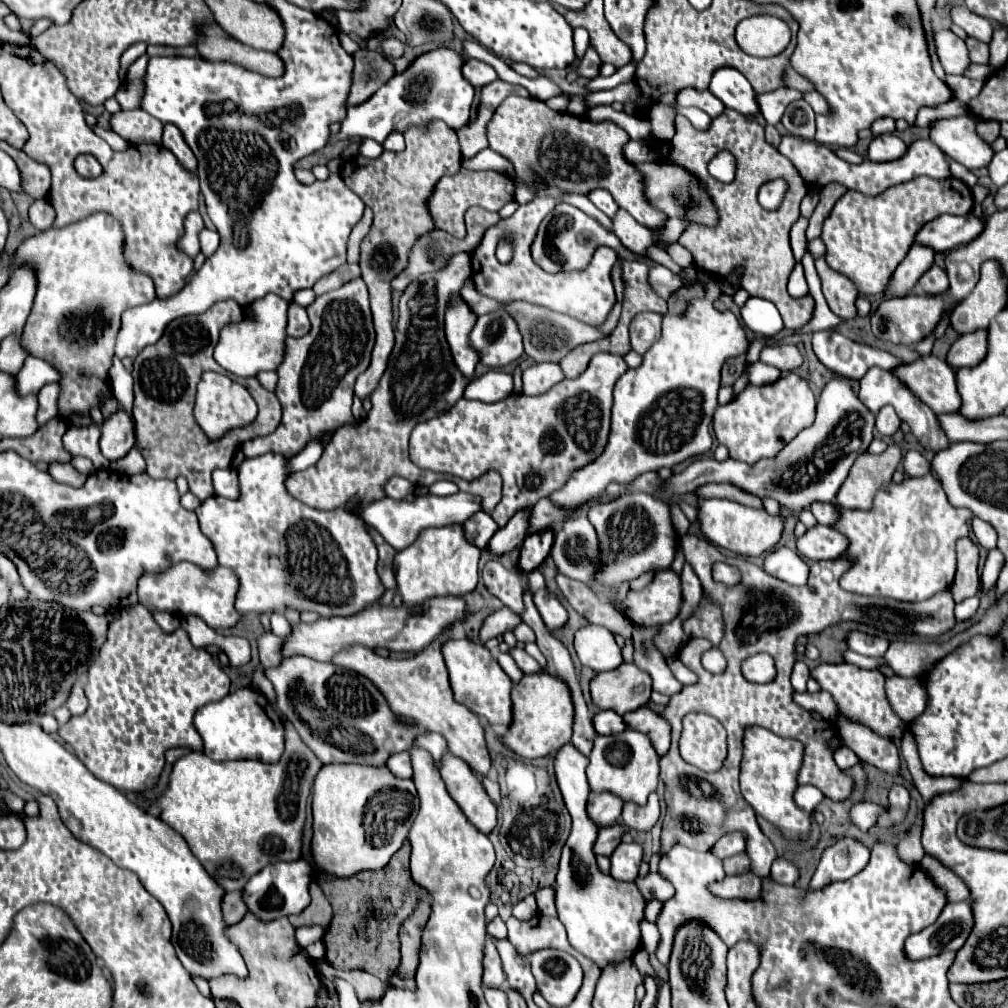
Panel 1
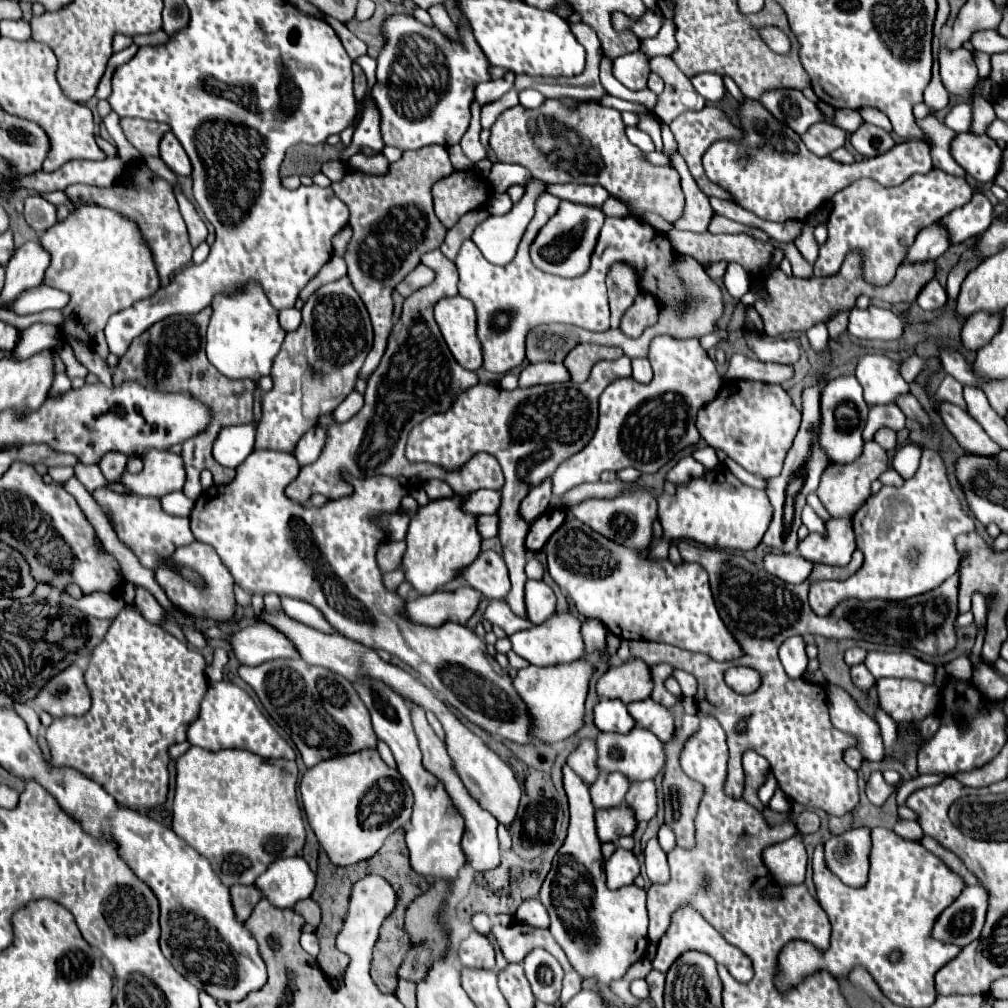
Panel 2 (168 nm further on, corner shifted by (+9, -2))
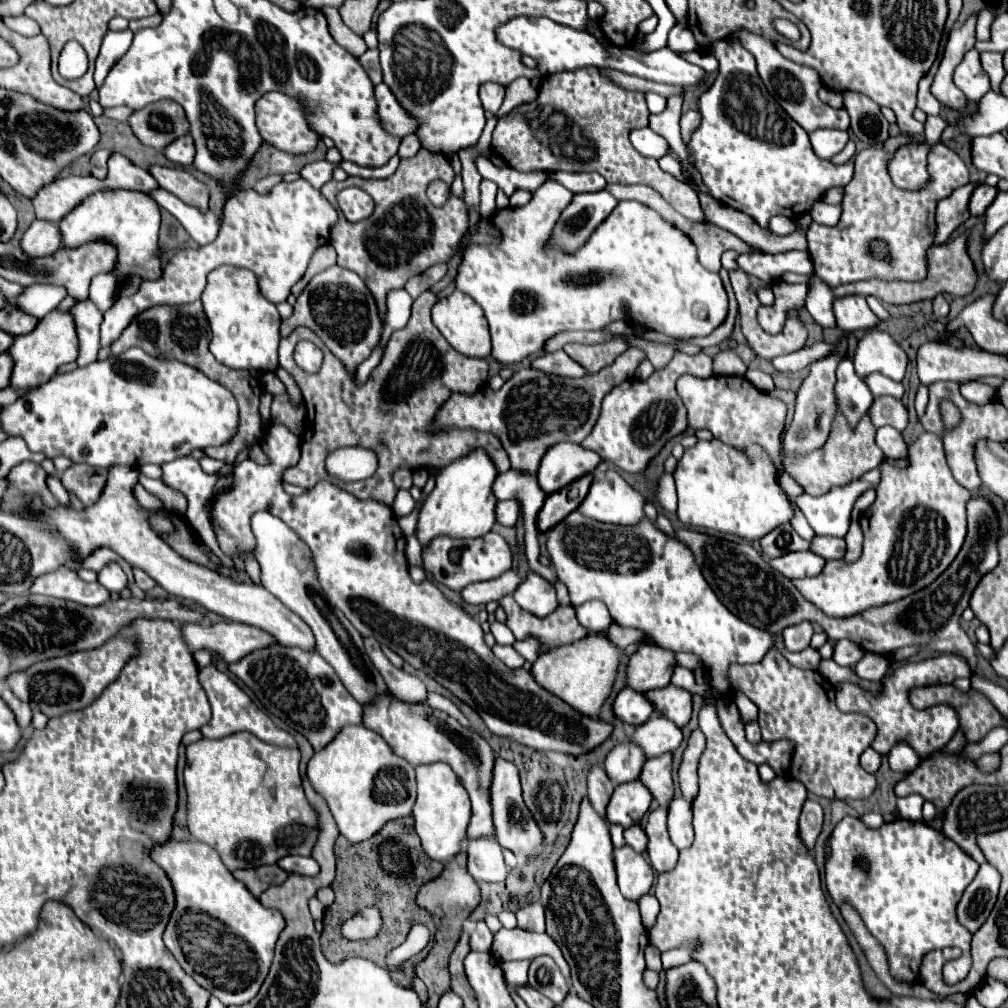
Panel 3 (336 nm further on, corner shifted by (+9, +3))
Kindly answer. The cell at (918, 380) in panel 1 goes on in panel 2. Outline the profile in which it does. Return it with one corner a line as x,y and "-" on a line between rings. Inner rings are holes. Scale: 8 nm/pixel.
952,403
940,405
940,419
952,433
952,437
958,441
958,445
970,453
980,457
994,457
994,453
1000,453
1000,447
980,429
980,425
960,407

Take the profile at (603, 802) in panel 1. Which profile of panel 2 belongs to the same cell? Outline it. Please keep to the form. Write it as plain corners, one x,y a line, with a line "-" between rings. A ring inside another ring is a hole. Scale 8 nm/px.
600,773
596,783
590,787
594,807
608,809
608,807
624,805
624,795
628,787
630,787
630,781
626,781
622,773

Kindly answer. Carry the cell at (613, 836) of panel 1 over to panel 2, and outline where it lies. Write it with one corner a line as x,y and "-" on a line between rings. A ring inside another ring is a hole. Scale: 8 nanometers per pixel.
626,805
614,809
596,809
596,829
602,843
618,841
622,835
632,835
636,831
636,823
634,813
630,813

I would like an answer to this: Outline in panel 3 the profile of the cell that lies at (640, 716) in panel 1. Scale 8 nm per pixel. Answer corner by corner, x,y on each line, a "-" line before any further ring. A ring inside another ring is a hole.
668,684
666,688
650,690
644,696
652,702
654,712
658,712
660,716
668,718
678,728
688,724
690,714
692,714
692,696
690,696
690,692

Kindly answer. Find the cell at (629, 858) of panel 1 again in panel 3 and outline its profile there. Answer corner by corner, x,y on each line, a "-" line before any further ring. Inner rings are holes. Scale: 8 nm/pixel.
630,846
614,848
614,866
618,876
618,886
622,894
630,900
638,900
652,886
654,870
646,862
646,858
634,852

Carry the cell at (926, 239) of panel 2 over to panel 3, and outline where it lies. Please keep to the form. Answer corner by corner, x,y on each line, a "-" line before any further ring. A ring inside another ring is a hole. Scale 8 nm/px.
966,184
958,188
954,194
938,202
936,210
936,234
934,234
934,244
948,242
952,232
964,224
970,214
968,214
968,198
974,190
974,184

